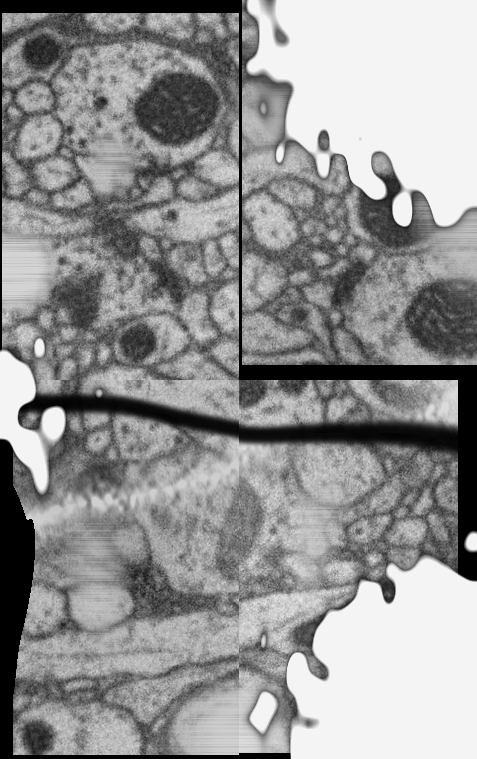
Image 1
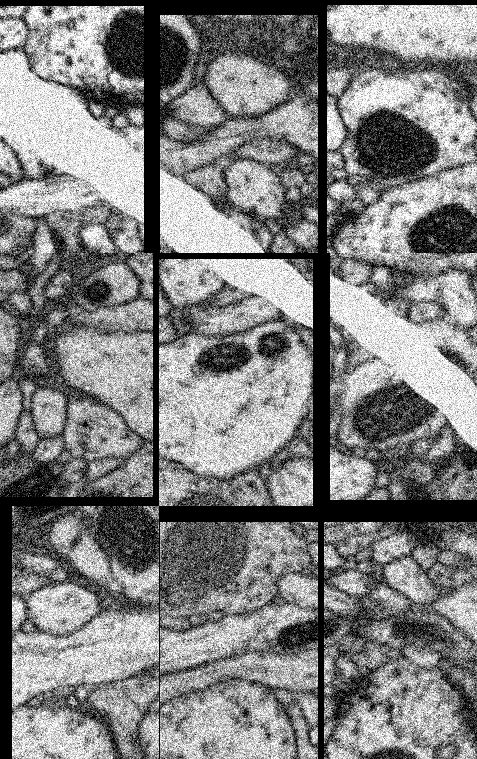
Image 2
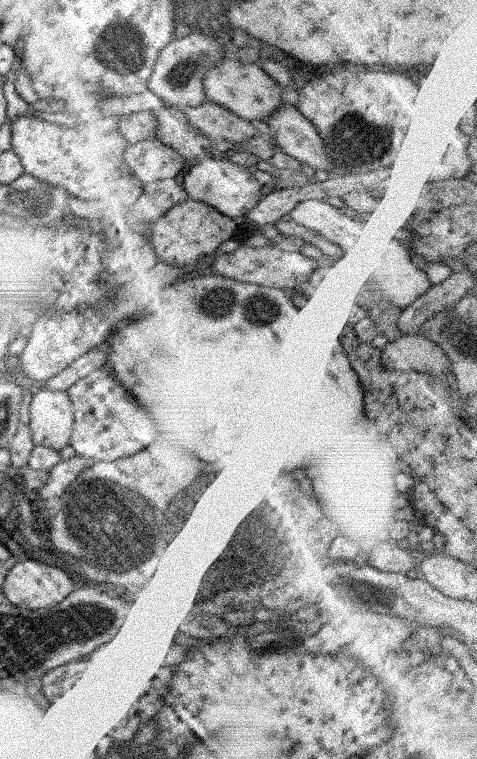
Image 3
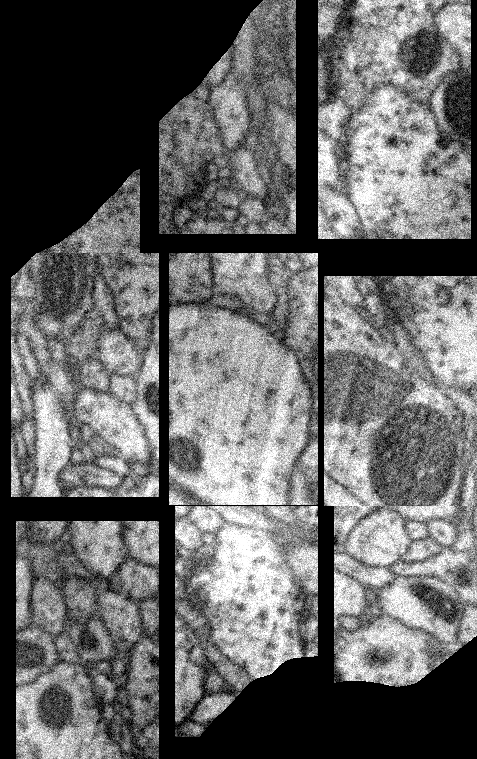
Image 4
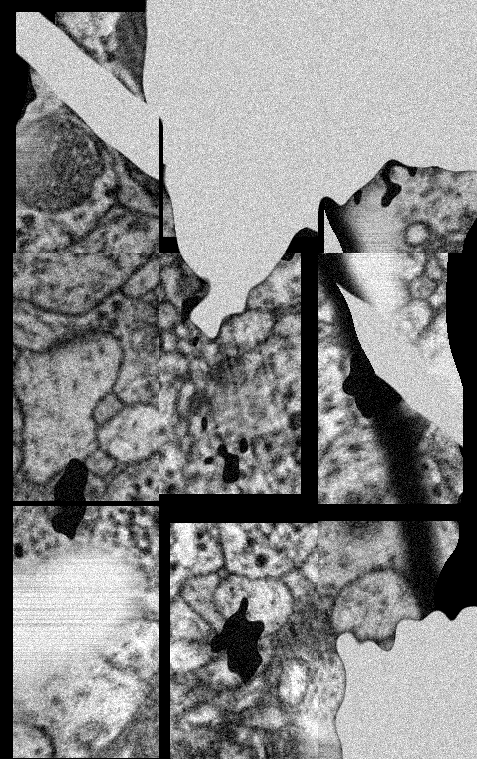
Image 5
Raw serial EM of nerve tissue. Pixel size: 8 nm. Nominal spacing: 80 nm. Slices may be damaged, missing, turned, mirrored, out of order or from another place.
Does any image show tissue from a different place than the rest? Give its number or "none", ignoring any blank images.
5

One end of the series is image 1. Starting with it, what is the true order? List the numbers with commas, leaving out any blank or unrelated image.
1, 2, 3, 4

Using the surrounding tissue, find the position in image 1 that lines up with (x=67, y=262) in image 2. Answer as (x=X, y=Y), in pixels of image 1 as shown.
(x=116, y=309)

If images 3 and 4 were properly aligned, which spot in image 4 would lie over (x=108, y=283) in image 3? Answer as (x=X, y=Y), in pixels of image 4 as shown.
(x=231, y=554)

